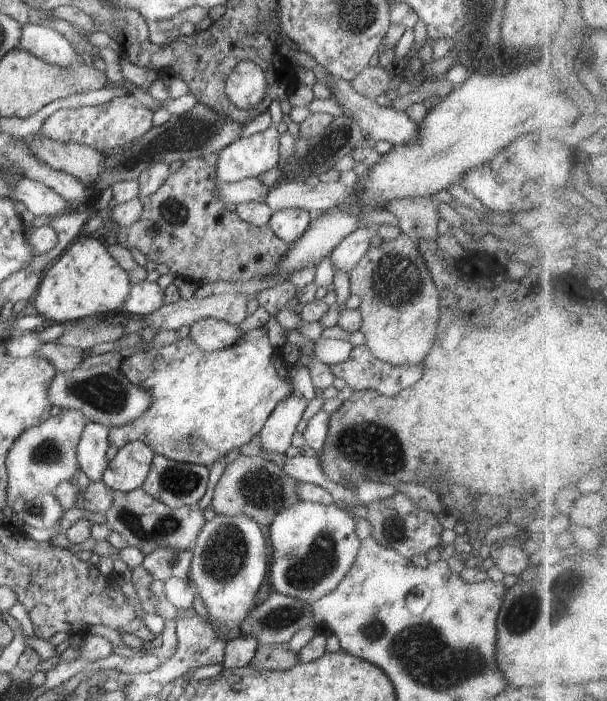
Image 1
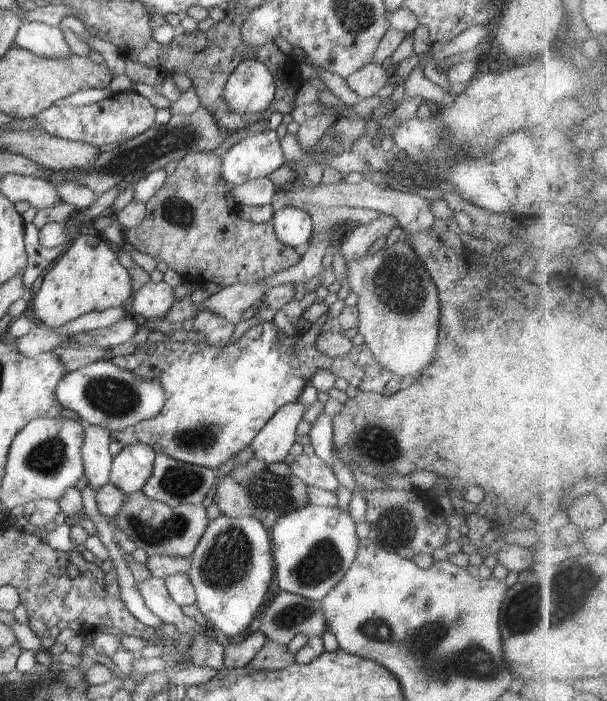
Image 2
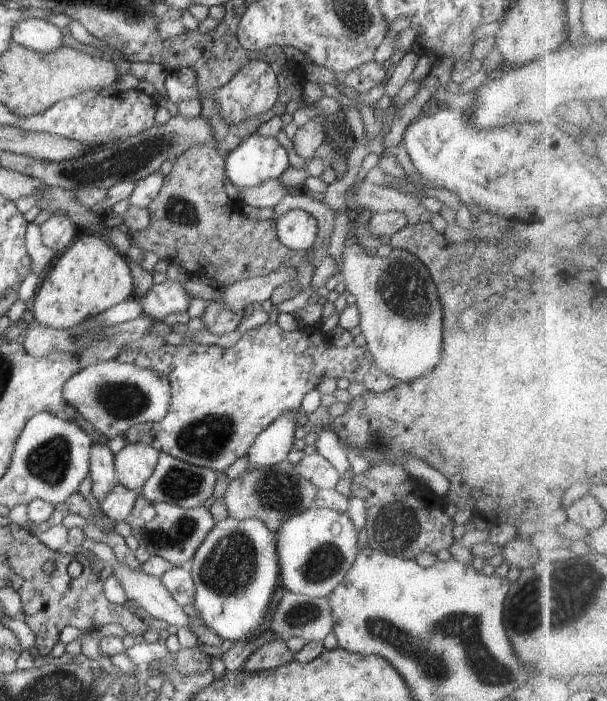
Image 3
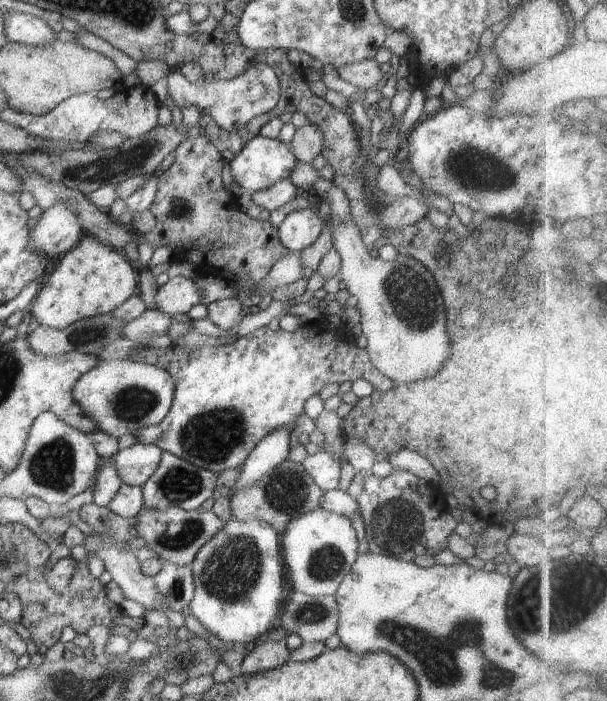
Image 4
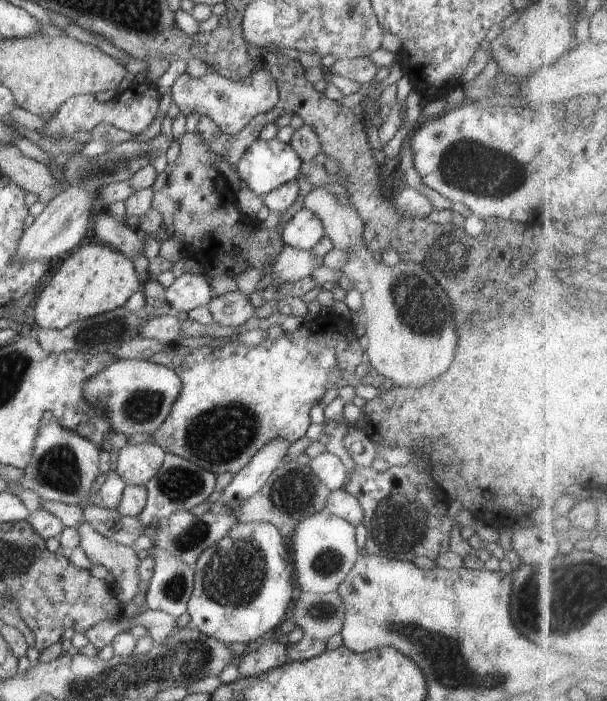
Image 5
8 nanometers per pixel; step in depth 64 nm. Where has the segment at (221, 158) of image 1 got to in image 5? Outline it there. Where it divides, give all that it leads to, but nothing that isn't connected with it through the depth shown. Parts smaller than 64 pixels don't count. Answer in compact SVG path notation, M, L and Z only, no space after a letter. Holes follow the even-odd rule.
M258 137L235 164L234 179L243 187L248 187L259 195L265 195L280 185L296 179L302 163L301 158L294 152L289 143L281 142L277 138L265 140Z

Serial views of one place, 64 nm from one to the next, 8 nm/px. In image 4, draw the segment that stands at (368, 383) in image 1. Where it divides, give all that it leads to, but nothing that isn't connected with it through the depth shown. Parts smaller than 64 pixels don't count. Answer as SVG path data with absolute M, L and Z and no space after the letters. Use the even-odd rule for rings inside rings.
M312 323L300 325L294 332L271 330L264 325L246 336L238 337L230 345L183 347L171 344L166 348L147 348L132 353L128 359L154 365L165 370L175 380L175 391L170 410L163 421L137 430L139 443L153 444L163 452L188 461L194 466L220 474L243 464L248 453L266 433L278 427L293 431L297 418L304 414L305 402L328 383L353 383L364 378L376 391L387 391L396 385L384 376L370 360L368 349L357 348L352 337L336 331L320 330L312 340Z

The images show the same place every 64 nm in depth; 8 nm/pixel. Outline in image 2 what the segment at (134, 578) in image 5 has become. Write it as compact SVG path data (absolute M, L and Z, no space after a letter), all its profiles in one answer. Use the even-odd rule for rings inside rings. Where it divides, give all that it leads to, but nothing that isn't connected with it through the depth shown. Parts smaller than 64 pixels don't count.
M151 577L148 580L139 582L137 588L144 598L147 607L165 624L174 624L180 633L190 636L192 643L190 646L180 649L177 656L172 659L174 671L184 670L189 666L211 666L217 670L224 668L224 645L219 639L211 639L207 635L208 625L198 623L196 619L187 617L182 613L181 606L178 606L169 595L164 579Z

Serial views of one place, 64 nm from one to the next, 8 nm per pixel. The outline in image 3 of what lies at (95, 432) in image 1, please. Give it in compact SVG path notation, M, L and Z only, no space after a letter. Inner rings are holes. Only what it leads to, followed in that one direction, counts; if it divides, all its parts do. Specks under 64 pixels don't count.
M108 438L107 444L105 440L98 440L97 442L92 442L89 457L90 457L90 466L88 471L88 476L92 478L92 488L91 488L91 496L94 496L100 502L102 498L106 497L108 492L111 491L111 488L118 484L116 473L115 473L115 454L110 451L108 448Z

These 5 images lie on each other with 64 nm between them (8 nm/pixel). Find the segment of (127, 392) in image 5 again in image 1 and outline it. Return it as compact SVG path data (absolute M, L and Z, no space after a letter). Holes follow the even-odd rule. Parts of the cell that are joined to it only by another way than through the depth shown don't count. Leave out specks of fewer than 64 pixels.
M99 364L90 366L90 368L72 369L69 371L56 371L52 380L47 386L47 399L51 406L60 406L62 409L76 409L87 416L90 421L104 423L108 428L116 425L126 424L126 421L134 420L153 403L153 396L144 392L136 385L131 385L129 380L120 372L119 369L110 367L109 365Z

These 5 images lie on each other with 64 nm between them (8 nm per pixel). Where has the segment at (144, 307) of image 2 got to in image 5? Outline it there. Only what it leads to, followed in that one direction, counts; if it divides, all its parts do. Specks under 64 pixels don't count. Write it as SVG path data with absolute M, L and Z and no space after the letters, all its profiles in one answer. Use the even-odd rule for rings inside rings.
M205 275L177 276L174 282L165 288L165 303L175 311L187 313L194 308L207 306L214 296L206 279Z

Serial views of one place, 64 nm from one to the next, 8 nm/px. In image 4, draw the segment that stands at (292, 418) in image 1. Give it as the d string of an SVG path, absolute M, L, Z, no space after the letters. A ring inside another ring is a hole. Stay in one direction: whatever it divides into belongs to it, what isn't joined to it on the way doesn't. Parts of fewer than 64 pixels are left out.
M278 427L266 433L248 453L242 472L228 494L229 498L238 491L248 488L266 476L273 468L289 459L291 430Z

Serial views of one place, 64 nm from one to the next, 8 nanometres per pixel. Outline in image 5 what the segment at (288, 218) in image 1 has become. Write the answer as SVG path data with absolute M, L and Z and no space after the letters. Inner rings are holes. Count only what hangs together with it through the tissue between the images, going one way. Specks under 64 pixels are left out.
M306 207L290 218L281 232L284 246L310 251L325 236L322 221Z

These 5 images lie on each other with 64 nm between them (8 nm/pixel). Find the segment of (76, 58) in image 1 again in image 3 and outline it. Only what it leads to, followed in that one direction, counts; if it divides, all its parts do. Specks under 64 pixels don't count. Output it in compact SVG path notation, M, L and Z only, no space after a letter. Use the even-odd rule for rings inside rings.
M22 19L12 33L12 44L31 51L49 53L63 46L62 31L44 19Z

